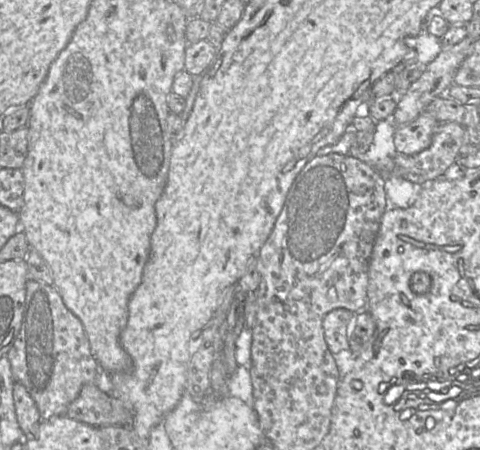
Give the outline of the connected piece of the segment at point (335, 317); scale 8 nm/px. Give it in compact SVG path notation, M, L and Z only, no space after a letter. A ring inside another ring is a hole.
M338 308L327 313L323 319L325 342L334 356L349 350L349 331L354 315L346 309Z

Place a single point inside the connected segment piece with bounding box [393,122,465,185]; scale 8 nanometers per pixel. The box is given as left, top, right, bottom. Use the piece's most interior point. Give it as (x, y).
(431, 163)

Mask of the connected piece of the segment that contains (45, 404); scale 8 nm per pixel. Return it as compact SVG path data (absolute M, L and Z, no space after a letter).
M28 278L26 282L25 309L20 331L7 353L14 383L22 384L34 400L41 420L65 415L68 405L77 398L81 388L89 383L97 386L103 374L93 357L90 344L81 321L65 306L58 290L53 285Z

